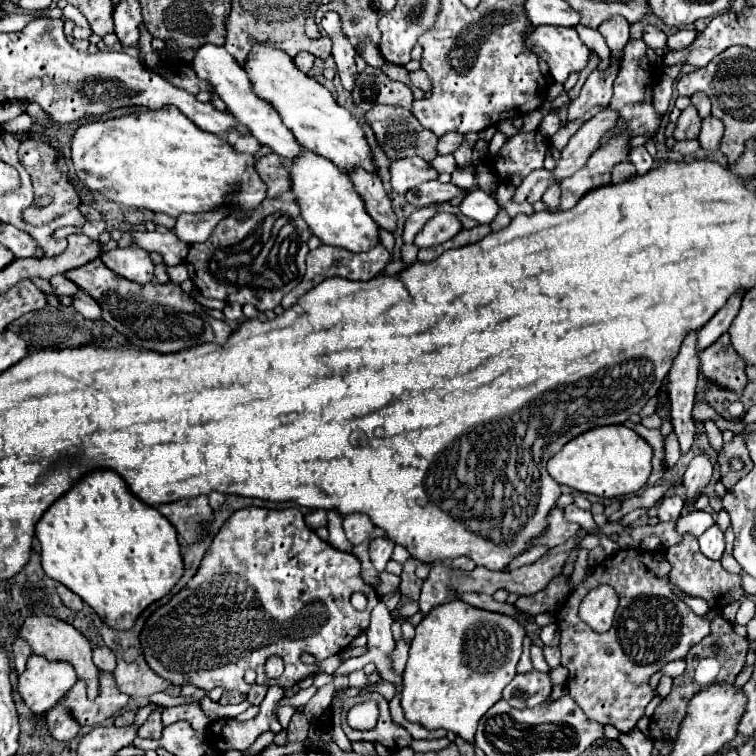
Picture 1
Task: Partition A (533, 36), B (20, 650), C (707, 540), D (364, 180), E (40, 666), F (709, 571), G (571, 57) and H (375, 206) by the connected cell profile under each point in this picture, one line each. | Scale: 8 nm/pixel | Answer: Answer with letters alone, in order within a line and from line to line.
A G
B
C
D H
E
F

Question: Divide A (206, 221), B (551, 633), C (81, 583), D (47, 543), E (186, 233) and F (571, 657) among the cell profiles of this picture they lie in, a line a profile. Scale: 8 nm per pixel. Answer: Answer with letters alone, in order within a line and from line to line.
A E
B
C D
F

